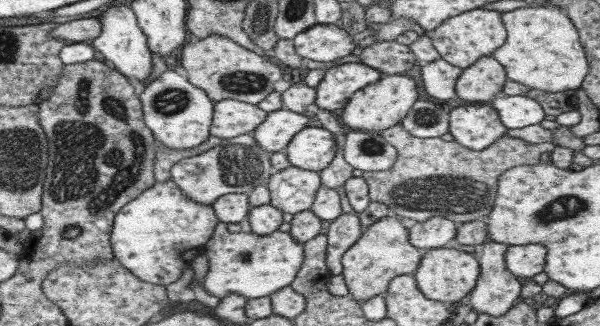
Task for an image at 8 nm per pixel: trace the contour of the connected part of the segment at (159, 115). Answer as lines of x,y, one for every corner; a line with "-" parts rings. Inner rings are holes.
167,69
154,77
138,93
141,102
142,118
156,142
169,150
186,150
202,144
209,134
213,101
203,90
192,86
186,77

